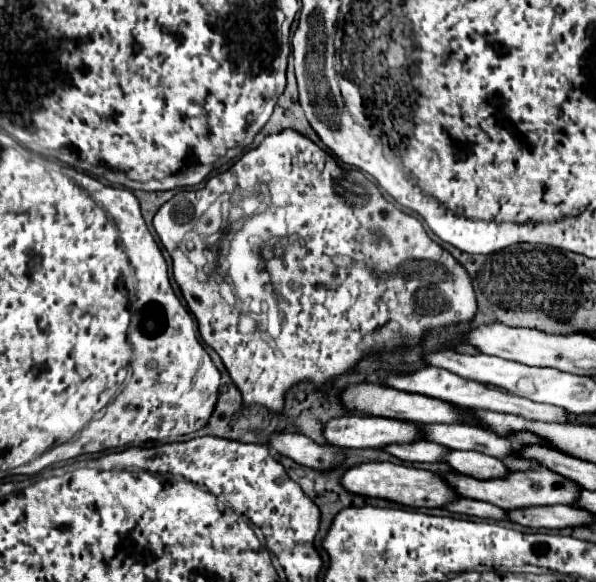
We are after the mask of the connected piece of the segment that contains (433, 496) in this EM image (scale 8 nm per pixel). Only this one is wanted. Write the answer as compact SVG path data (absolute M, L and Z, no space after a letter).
M369 461L369 463L361 463L361 465L353 465L351 469L347 469L343 473L341 485L355 495L363 495L363 497L377 497L377 499L387 499L405 507L441 507L449 501L453 501L453 497L457 497L453 493L453 489L449 489L449 485L445 485L443 477L425 469L415 469L415 467L405 467L405 465L395 465L395 463L379 463L379 461Z

